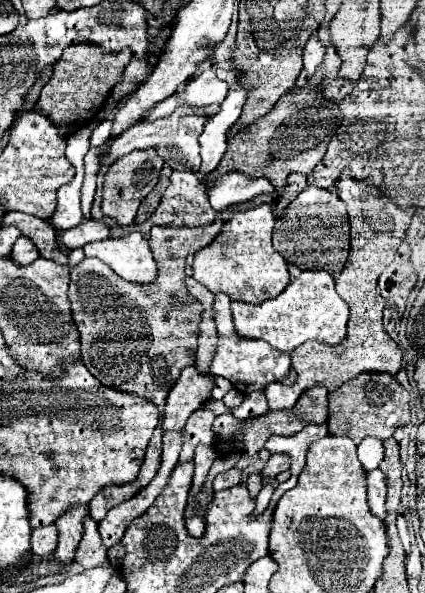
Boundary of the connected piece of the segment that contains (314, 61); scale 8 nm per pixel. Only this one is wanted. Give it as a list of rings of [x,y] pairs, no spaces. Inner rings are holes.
[[[313,33],[311,39],[309,39],[309,43],[303,49],[303,69],[305,69],[307,77],[313,77],[313,73],[317,71],[323,55],[325,55],[325,47],[317,41],[317,37]]]

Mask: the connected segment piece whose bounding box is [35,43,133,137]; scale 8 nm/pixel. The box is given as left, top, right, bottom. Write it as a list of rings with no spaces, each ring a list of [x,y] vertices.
[[[97,43],[69,45],[63,51],[61,59],[53,65],[53,75],[43,87],[35,111],[49,117],[63,137],[73,135],[83,125],[87,125],[93,119],[93,115],[101,109],[101,103],[105,103],[105,95],[117,83],[121,71],[125,69],[131,57],[133,53],[129,49],[107,53]]]

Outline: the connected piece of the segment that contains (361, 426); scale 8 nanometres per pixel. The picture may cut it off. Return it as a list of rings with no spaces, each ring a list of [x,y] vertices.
[[[363,371],[349,383],[329,393],[329,419],[327,427],[331,435],[343,435],[357,445],[365,437],[377,437],[381,441],[389,439],[393,431],[409,423],[409,393],[395,381],[389,373]]]

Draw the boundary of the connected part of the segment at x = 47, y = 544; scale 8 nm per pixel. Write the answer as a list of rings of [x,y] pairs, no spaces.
[[[51,523],[47,527],[37,527],[33,529],[33,535],[31,535],[31,547],[33,547],[33,553],[39,555],[39,557],[49,557],[55,547],[57,547],[57,541],[59,541],[59,531],[57,527]]]

